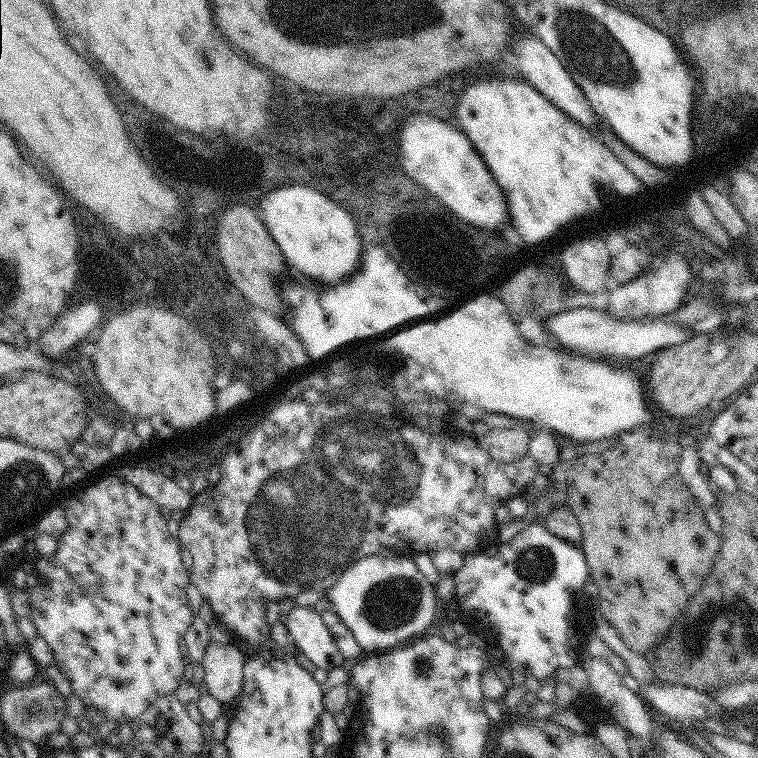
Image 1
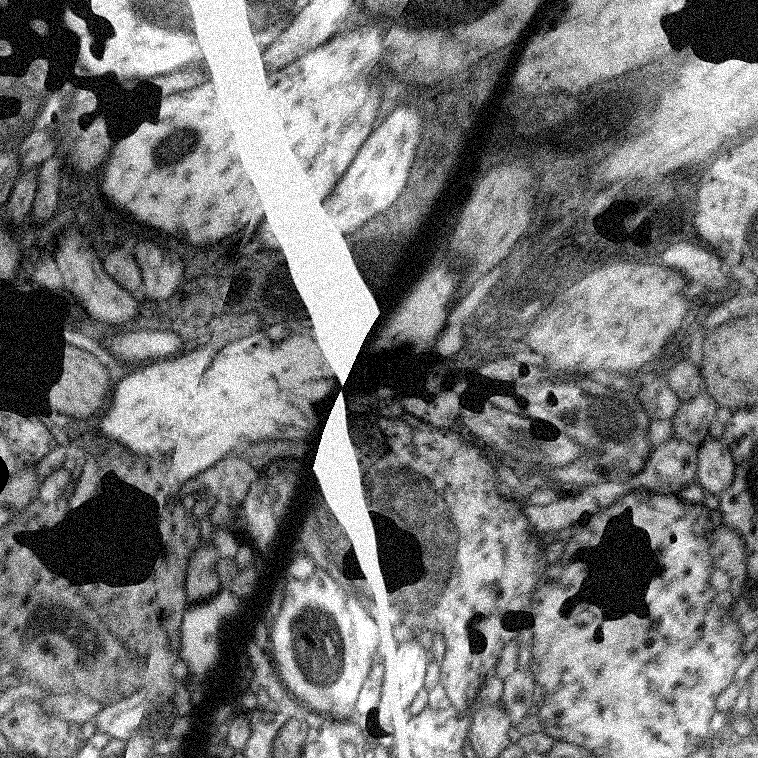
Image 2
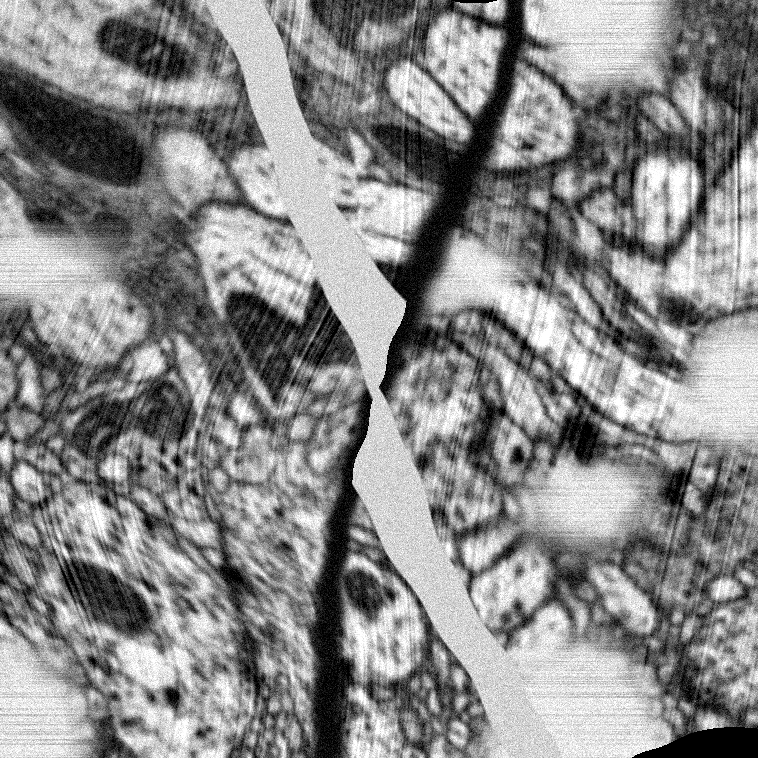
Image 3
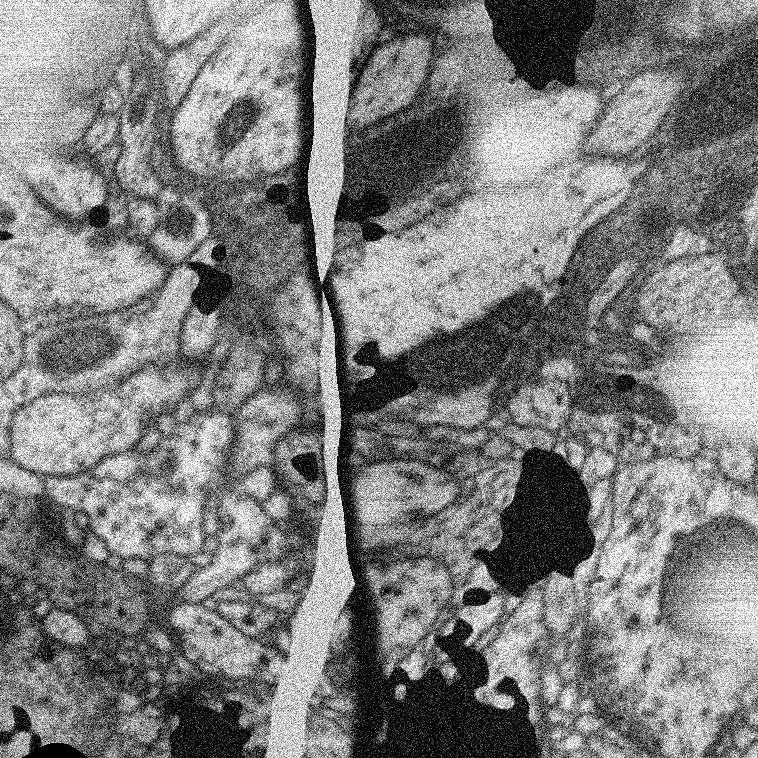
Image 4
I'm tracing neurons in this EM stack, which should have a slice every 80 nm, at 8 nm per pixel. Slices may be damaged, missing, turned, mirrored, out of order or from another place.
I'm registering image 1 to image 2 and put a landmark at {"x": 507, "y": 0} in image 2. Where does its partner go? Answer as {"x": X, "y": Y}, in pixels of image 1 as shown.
{"x": 257, "y": 23}

